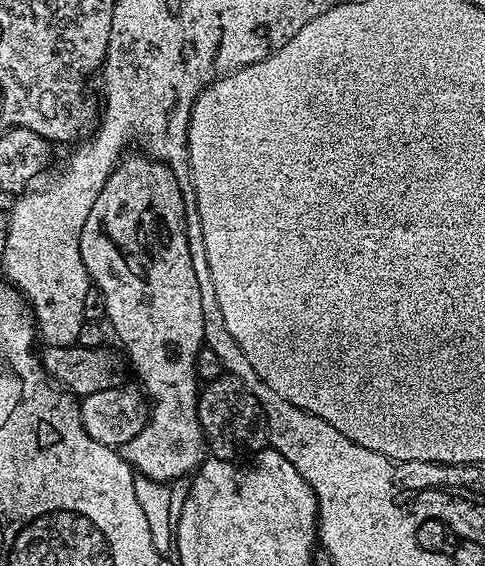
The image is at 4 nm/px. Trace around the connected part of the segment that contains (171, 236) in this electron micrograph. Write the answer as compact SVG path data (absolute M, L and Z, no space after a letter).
M127 155L115 166L101 195L97 195L97 203L89 207L89 219L81 227L79 246L92 286L99 288L105 297L110 332L123 344L122 352L125 355L127 352L136 375L143 380L141 388L149 402L145 427L121 446L123 458L140 477L175 483L178 477L194 474L205 457L205 438L199 422L201 381L195 378L197 355L205 345L205 319L201 311L201 287L189 255L183 192L170 165L151 157Z

